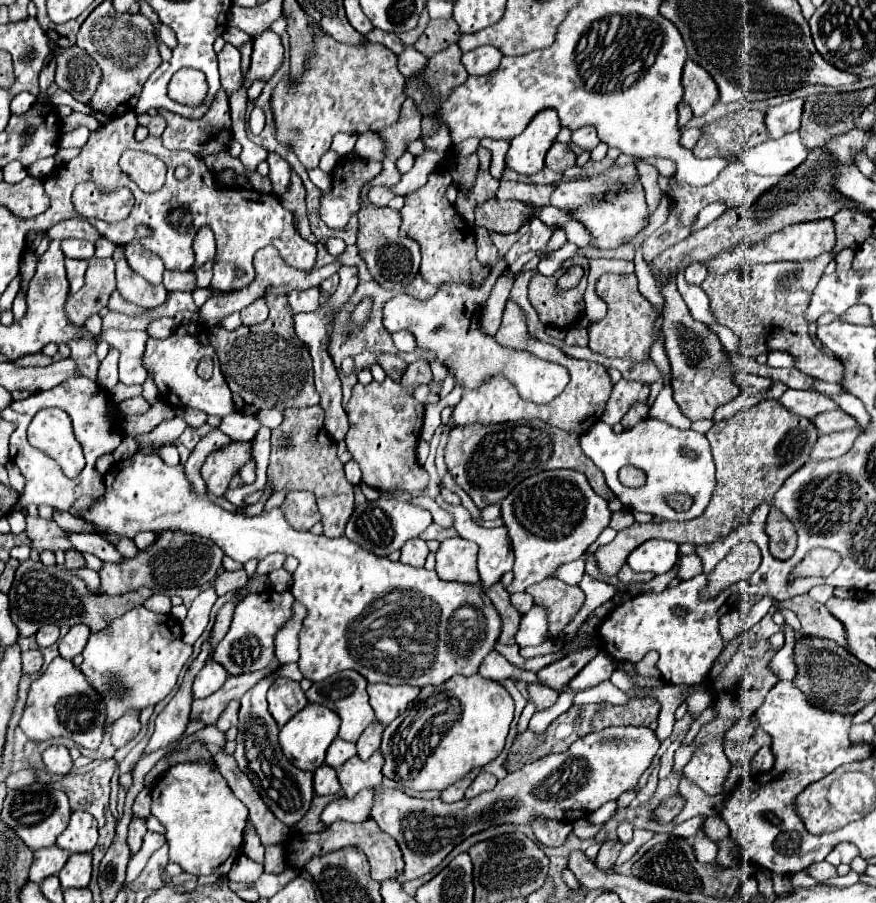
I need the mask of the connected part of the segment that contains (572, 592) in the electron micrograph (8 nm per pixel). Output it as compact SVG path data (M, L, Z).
M545 579L527 589L533 595L535 605L543 605L547 609L548 635L556 638L558 632L579 612L585 593L579 587L567 585L559 579Z

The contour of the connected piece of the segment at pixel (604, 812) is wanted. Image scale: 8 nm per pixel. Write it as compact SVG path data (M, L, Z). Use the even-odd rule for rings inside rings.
M613 801L613 803L605 803L605 805L599 807L597 811L589 813L585 819L587 819L587 823L591 823L591 825L601 825L601 823L605 823L607 819L611 819L611 815L615 813L615 807L617 807L615 801Z

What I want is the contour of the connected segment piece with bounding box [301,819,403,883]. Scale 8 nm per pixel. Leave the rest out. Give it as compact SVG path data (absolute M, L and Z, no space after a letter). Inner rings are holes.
M367 819L367 821L361 821L361 823L347 823L347 821L337 821L333 823L325 833L313 833L313 835L307 835L307 843L305 843L305 853L301 857L305 859L311 859L315 855L325 855L325 853L331 853L331 851L337 851L337 849L343 849L343 847L349 847L349 845L355 845L355 847L361 847L361 851L367 855L369 859L369 865L371 865L371 879L375 879L377 883L383 883L387 879L399 879L401 873L403 873L403 857L401 857L401 849L399 845L395 843L393 837L385 835L373 819Z

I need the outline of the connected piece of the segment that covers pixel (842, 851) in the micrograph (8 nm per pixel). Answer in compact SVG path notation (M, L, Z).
M839 843L839 845L827 855L827 861L837 867L837 865L841 865L841 863L851 863L857 855L859 855L859 849L857 849L853 843Z

